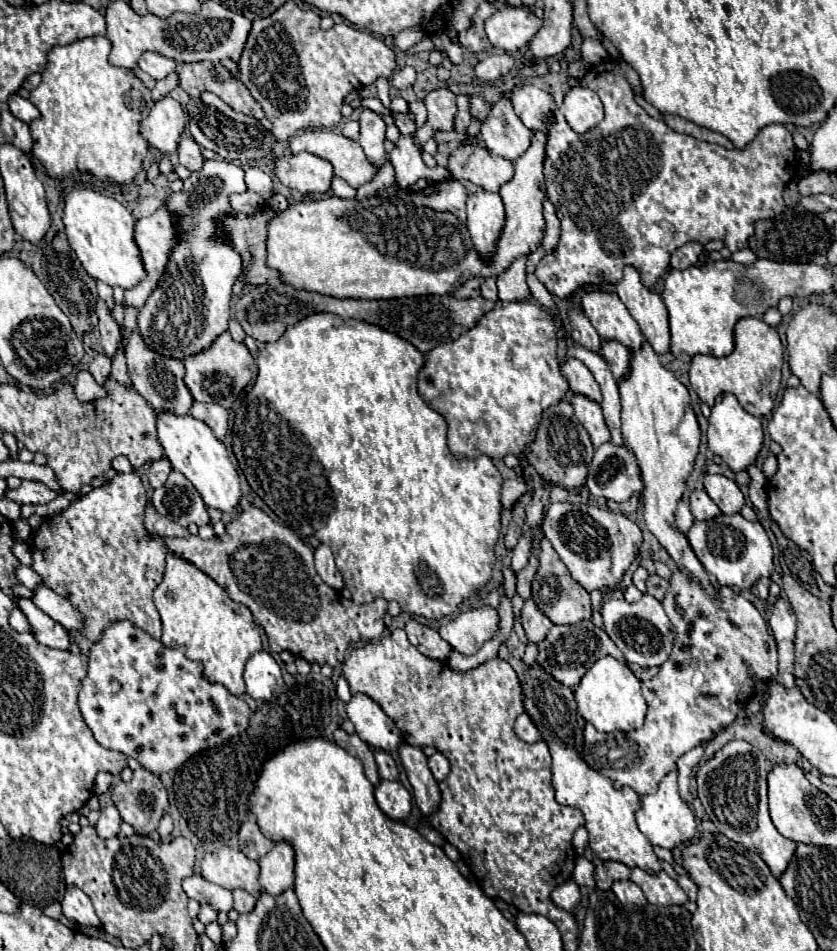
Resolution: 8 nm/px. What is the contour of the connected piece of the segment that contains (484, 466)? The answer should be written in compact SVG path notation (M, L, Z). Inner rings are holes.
M316 313L316 315L310 315L308 319L302 319L300 323L294 323L290 327L286 327L284 335L276 341L276 343L266 343L260 347L258 351L258 377L256 377L256 383L254 387L250 389L250 393L246 395L246 399L242 399L240 407L238 407L238 415L234 417L234 429L232 429L232 449L234 449L234 455L238 459L238 465L242 469L242 473L246 475L246 481L250 483L250 487L254 489L254 493L258 493L258 497L286 523L290 525L292 529L298 529L302 535L316 535L320 539L320 543L328 545L336 557L336 567L340 569L342 577L344 577L344 587L352 593L352 601L356 605L362 605L362 603L372 603L376 597L384 597L386 601L398 601L402 611L406 613L412 613L412 615L422 615L426 619L442 619L442 617L448 617L472 591L476 591L478 587L482 587L484 583L490 581L490 575L492 575L492 565L494 565L494 545L496 545L496 539L500 535L500 513L502 513L502 503L500 503L500 493L502 493L502 475L500 471L496 469L496 465L492 463L492 459L488 455L480 455L478 459L458 459L450 449L448 449L448 439L446 439L446 433L448 433L448 423L446 419L434 411L428 403L424 403L424 399L420 397L418 393L418 373L420 373L420 367L424 367L424 353L416 351L416 347L412 347L412 343L408 343L406 339L400 339L400 335L392 335L390 331L380 331L380 327L372 327L372 323L360 323L358 319L340 319L338 315L332 315L332 313Z

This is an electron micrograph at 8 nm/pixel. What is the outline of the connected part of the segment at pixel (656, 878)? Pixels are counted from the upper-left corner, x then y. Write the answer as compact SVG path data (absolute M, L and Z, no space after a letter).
M634 867L630 879L644 891L646 899L652 905L684 905L688 901L686 893L680 889L680 885L672 877L668 877L664 871L650 875L650 873Z

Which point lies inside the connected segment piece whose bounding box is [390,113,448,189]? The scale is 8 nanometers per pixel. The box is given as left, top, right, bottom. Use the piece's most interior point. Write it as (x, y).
(407, 157)

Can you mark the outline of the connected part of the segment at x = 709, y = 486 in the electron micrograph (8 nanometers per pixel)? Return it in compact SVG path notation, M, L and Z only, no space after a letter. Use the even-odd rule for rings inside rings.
M704 475L704 489L724 515L734 515L744 507L742 491L732 479L724 475Z

